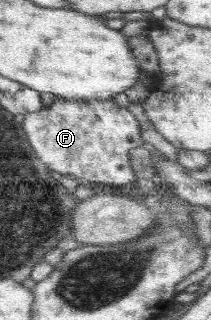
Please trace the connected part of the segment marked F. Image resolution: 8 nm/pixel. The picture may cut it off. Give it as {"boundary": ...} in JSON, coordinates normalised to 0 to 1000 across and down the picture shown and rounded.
{"boundary":[[[275,303],[223,338],[204,334],[175,350],[118,353],[90,375],[109,381],[109,406],[180,500],[227,528],[294,547],[346,550],[374,575],[403,578],[474,569],[569,584],[649,563],[640,534],[621,522],[611,475],[678,459],[668,400],[602,334],[564,331],[536,309],[360,316]]]}

